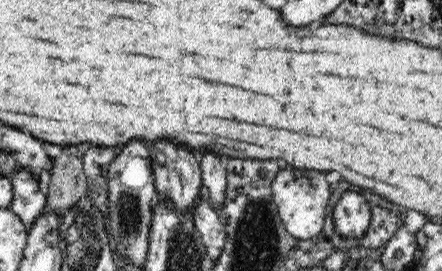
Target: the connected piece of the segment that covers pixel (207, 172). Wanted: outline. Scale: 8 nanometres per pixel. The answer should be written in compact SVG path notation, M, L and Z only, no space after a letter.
M203 152L199 159L202 170L202 183L207 199L219 210L226 195L226 166L225 158L219 158L213 152Z

